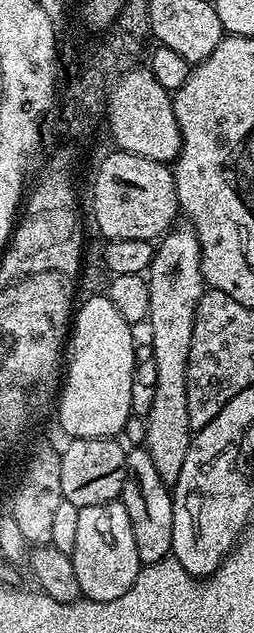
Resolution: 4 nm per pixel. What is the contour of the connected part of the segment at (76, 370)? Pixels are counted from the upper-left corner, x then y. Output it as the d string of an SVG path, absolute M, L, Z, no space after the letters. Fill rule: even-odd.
M106 294L91 295L83 304L81 303L78 304L77 310L74 312L69 338L65 346L65 374L62 376L61 390L57 395L59 423L63 426L64 433L71 439L109 439L120 434L118 431L126 425L127 418L131 415L131 394L135 391L135 339L131 336L133 327L132 324L125 321L125 317L121 317L121 313L117 313L116 307L113 306L113 301L109 301Z

